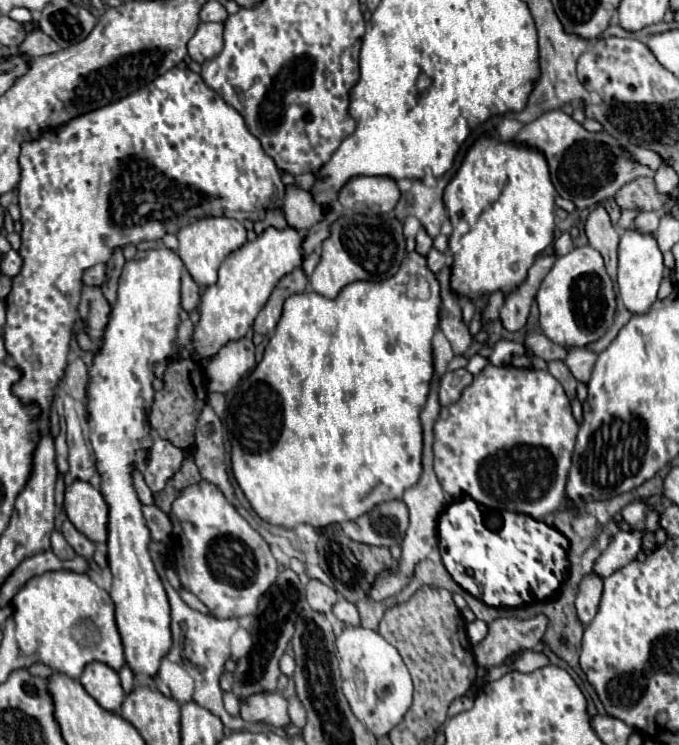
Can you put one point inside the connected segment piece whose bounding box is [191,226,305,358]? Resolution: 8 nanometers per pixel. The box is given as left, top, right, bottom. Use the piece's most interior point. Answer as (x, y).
(247, 277)

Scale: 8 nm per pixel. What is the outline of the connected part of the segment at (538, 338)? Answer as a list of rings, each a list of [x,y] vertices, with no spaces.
[[[527,332],[525,336],[525,346],[533,350],[533,354],[537,354],[543,360],[565,360],[567,350],[559,344],[555,344],[553,340],[549,340],[545,334],[537,334],[537,332]]]

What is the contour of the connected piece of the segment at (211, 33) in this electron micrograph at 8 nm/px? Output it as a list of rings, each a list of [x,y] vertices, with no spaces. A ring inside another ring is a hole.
[[[201,22],[195,36],[187,44],[189,56],[199,64],[217,56],[221,48],[223,48],[223,24],[219,22]]]

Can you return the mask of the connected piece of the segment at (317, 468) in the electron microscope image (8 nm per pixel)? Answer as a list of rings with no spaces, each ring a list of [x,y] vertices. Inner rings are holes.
[[[409,252],[405,260],[401,262],[401,268],[395,276],[381,280],[381,282],[369,282],[369,280],[357,280],[347,284],[337,298],[329,300],[317,292],[303,292],[293,294],[285,300],[283,316],[277,324],[275,334],[271,336],[263,360],[257,364],[257,368],[239,384],[237,394],[233,396],[229,408],[227,408],[227,432],[233,446],[231,462],[233,462],[233,474],[241,490],[245,492],[247,500],[251,502],[253,510],[275,526],[295,528],[297,524],[311,524],[315,528],[329,526],[341,520],[355,520],[355,516],[361,516],[363,512],[369,512],[375,504],[383,500],[395,500],[401,498],[407,488],[411,488],[419,476],[421,476],[421,450],[423,450],[423,432],[421,432],[421,420],[419,414],[427,402],[431,378],[433,378],[433,350],[431,350],[431,338],[439,326],[439,308],[441,308],[441,290],[437,276],[427,268],[427,258]],[[411,276],[423,276],[427,278],[431,286],[429,300],[411,300],[405,294],[405,286]]]

